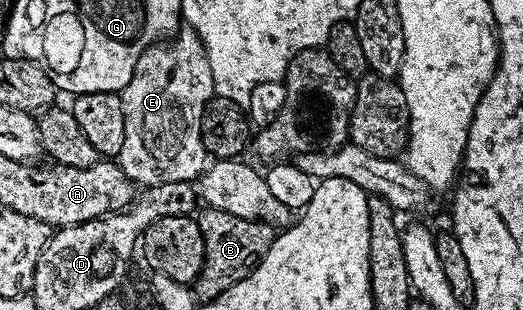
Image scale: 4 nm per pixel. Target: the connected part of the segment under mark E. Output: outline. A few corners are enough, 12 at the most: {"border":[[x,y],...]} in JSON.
{"border":[[191,29],[137,59],[119,93],[121,172],[187,183],[211,61]]}

